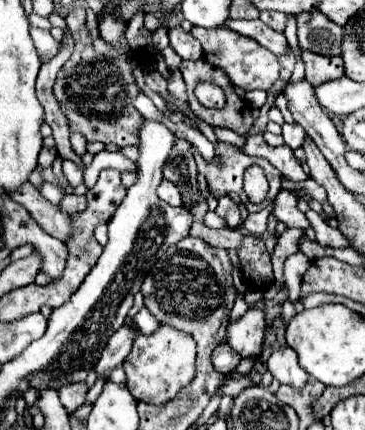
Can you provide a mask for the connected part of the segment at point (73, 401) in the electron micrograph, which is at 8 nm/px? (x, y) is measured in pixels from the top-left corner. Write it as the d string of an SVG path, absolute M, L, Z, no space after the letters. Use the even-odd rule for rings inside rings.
M69 384L69 386L63 386L59 390L59 398L61 398L63 408L67 412L73 412L75 408L83 406L85 394L87 394L87 386L85 384Z

